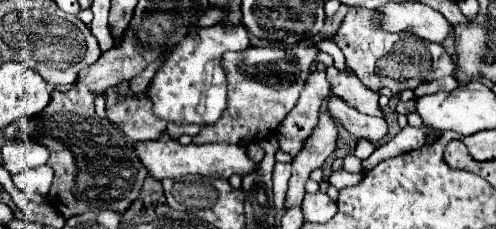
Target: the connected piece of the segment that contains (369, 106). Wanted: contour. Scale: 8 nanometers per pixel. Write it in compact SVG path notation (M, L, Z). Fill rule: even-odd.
M334 66L326 70L326 80L330 82L330 88L336 96L342 96L352 108L356 108L362 114L370 116L382 116L380 106L378 106L378 92L366 90L364 84L356 76L346 76L338 72Z

